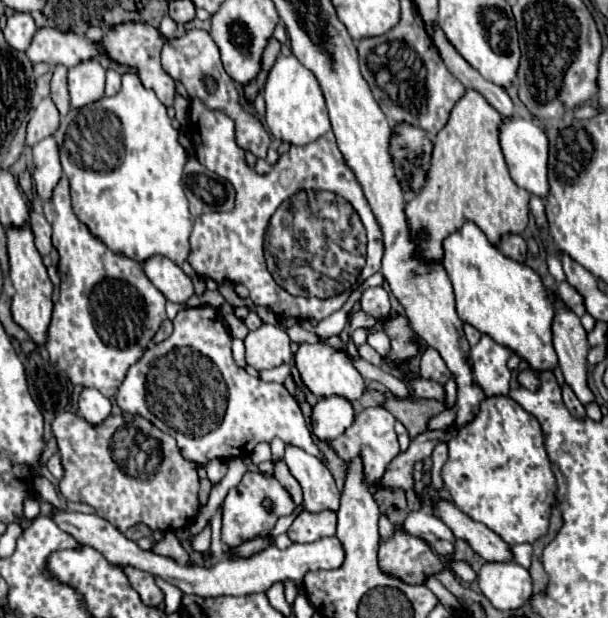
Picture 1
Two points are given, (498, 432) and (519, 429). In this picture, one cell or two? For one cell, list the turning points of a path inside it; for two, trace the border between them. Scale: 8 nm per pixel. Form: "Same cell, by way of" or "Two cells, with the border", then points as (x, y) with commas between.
Same cell, by way of (507, 436)

